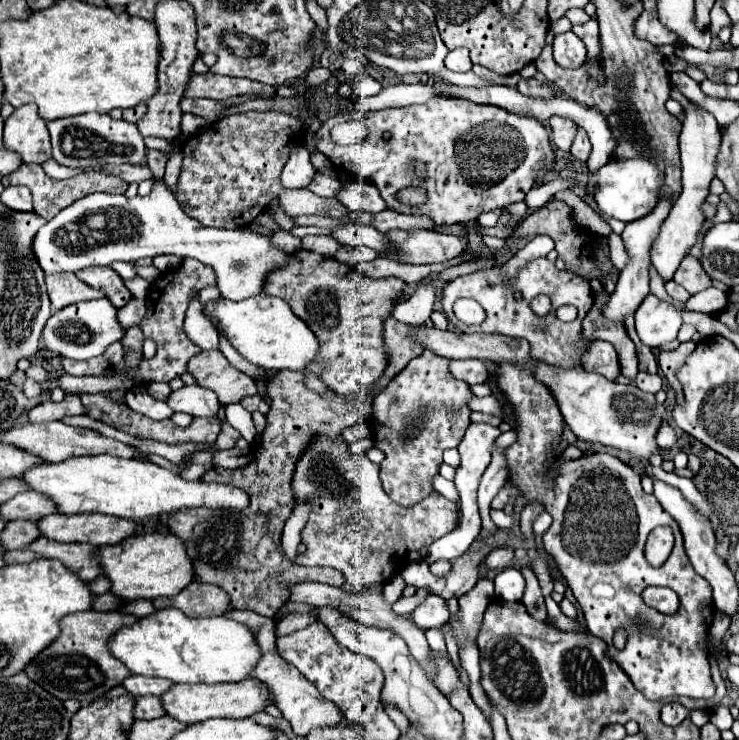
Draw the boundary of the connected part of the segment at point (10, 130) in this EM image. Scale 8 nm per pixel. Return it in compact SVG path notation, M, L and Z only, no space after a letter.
M23 105L5 119L5 147L23 155L25 163L43 163L49 157L49 131L35 105Z

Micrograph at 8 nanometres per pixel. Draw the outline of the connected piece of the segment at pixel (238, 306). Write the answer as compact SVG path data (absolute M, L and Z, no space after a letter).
M259 293L259 295L253 295L253 297L237 301L237 303L219 299L217 303L209 303L205 311L213 313L219 319L231 345L247 361L251 361L253 365L259 365L267 371L281 371L281 369L301 371L319 353L319 339L313 335L313 331L307 327L307 323L301 321L291 311L291 307L279 297Z

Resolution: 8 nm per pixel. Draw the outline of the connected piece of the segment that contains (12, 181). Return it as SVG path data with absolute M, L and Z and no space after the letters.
M21 165L15 173L11 173L9 177L5 175L3 185L25 185L29 187L29 191L33 193L33 205L35 205L35 213L39 213L41 217L45 219L53 219L61 209L69 207L71 203L75 203L77 199L83 199L85 195L91 195L91 193L99 193L99 191L105 191L109 194L125 194L129 184L118 177L113 175L105 175L105 171L83 171L81 175L75 175L65 181L57 181L57 179L51 179L45 175L43 167L41 165Z

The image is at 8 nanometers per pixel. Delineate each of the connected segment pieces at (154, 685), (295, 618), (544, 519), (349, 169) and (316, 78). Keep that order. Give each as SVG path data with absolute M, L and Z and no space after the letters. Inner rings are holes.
M131 675L125 679L123 687L133 695L133 697L141 697L141 695L163 695L171 689L173 681L169 679L157 679L157 677L139 677L139 675Z
M287 615L287 617L277 625L277 637L281 637L283 633L299 631L299 629L311 625L315 619L317 619L315 615Z
M543 512L538 515L535 523L533 523L533 531L537 533L537 535L541 535L541 533L545 533L548 530L552 523L552 517L547 512Z
M431 97L427 103L419 103L419 105L391 107L391 109L381 109L381 111L369 111L363 115L353 115L351 119L363 121L369 129L367 141L355 147L335 145L329 137L331 127L341 123L343 119L345 119L343 115L333 115L321 125L321 129L317 131L317 139L315 139L317 151L323 153L339 173L349 173L351 177L363 177L369 183L373 183L379 189L381 197L387 201L389 209L399 211L399 213L409 213L413 209L413 213L417 215L431 217L439 227L477 221L481 213L503 211L505 205L523 201L527 191L533 187L535 179L541 175L541 171L553 165L553 159L555 159L549 133L537 119L523 117L519 113L509 113L497 105L477 105L465 99ZM385 131L393 135L389 141L383 141L381 137ZM417 159L427 165L427 173L429 173L427 179L417 179L407 173L407 163L417 161ZM405 187L421 187L429 191L429 201L419 207L401 203L397 199L397 193Z
M313 67L313 69L307 73L307 77L305 77L305 85L307 85L307 87L315 87L315 85L319 85L319 83L329 81L331 77L333 77L333 73L331 73L329 69L325 69L325 67Z

